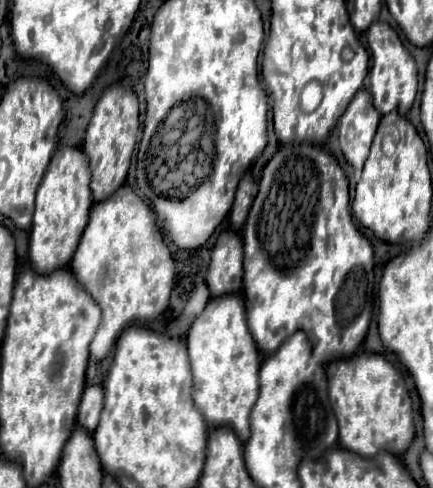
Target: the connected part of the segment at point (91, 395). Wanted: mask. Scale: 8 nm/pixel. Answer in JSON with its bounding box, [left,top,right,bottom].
[77,386,103,434]

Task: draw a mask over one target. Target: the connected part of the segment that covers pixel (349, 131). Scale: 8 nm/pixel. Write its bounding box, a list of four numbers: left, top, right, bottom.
[339,90,381,170]

